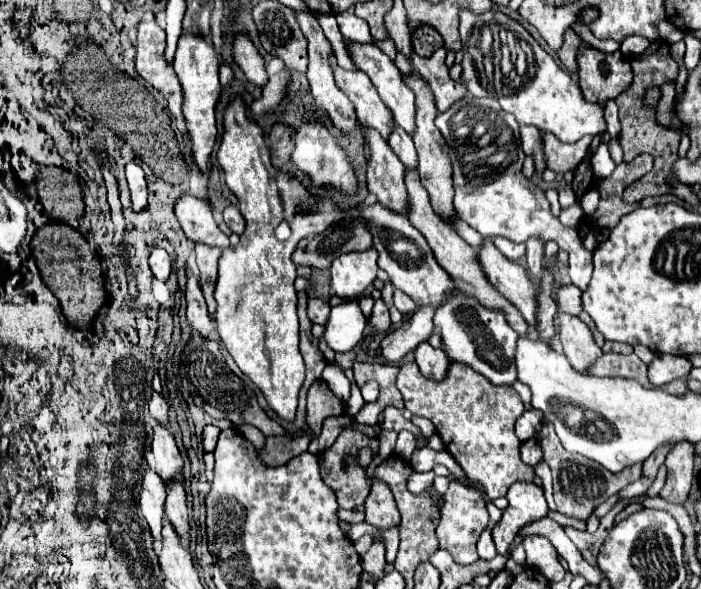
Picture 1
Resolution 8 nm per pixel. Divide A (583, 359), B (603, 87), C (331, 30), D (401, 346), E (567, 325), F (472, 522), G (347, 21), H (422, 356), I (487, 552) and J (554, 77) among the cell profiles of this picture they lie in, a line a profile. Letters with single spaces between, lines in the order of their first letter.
A E
B
C
D
F
G
H
I
J

